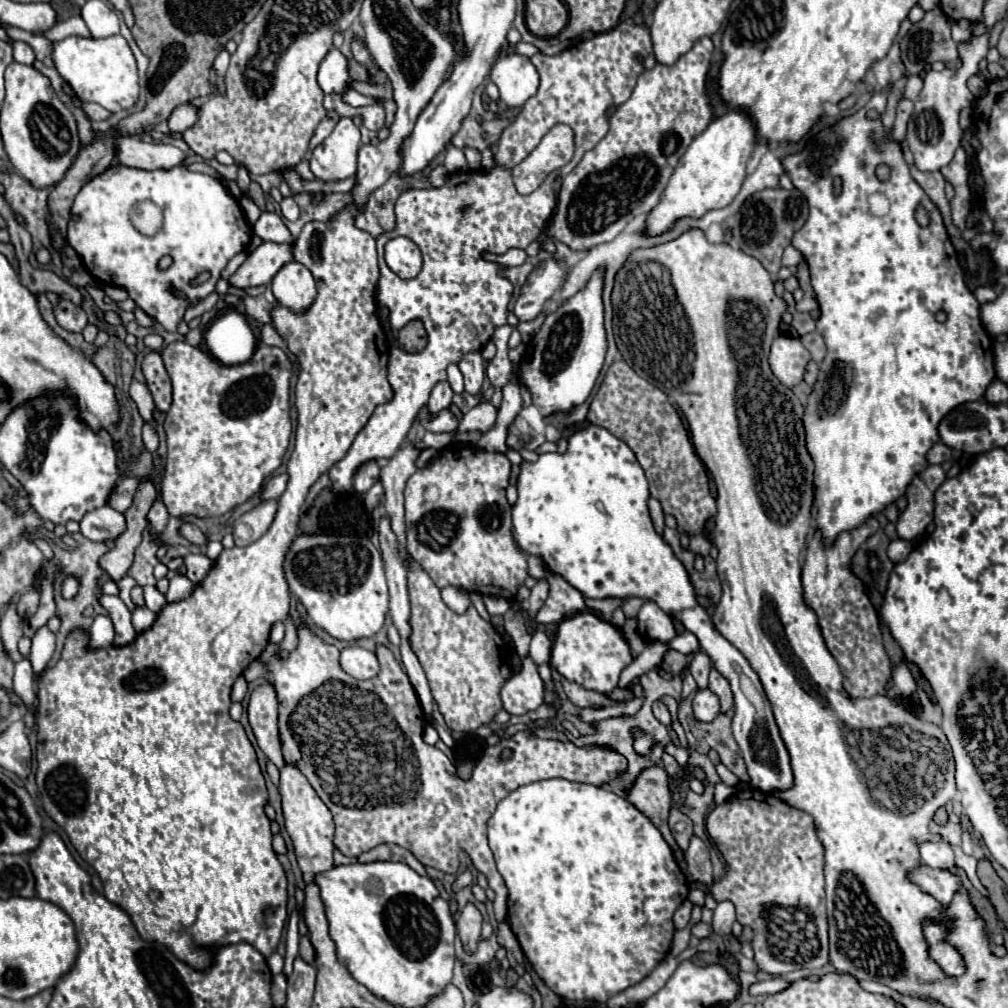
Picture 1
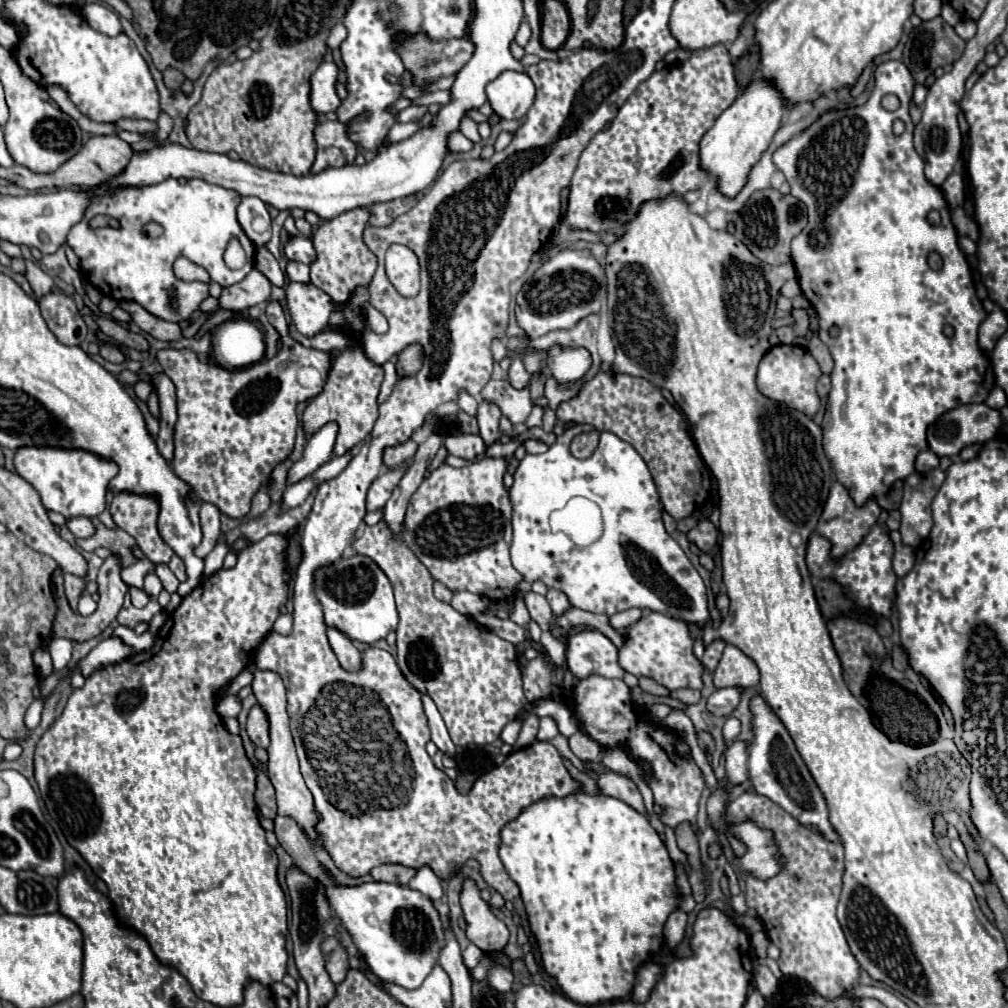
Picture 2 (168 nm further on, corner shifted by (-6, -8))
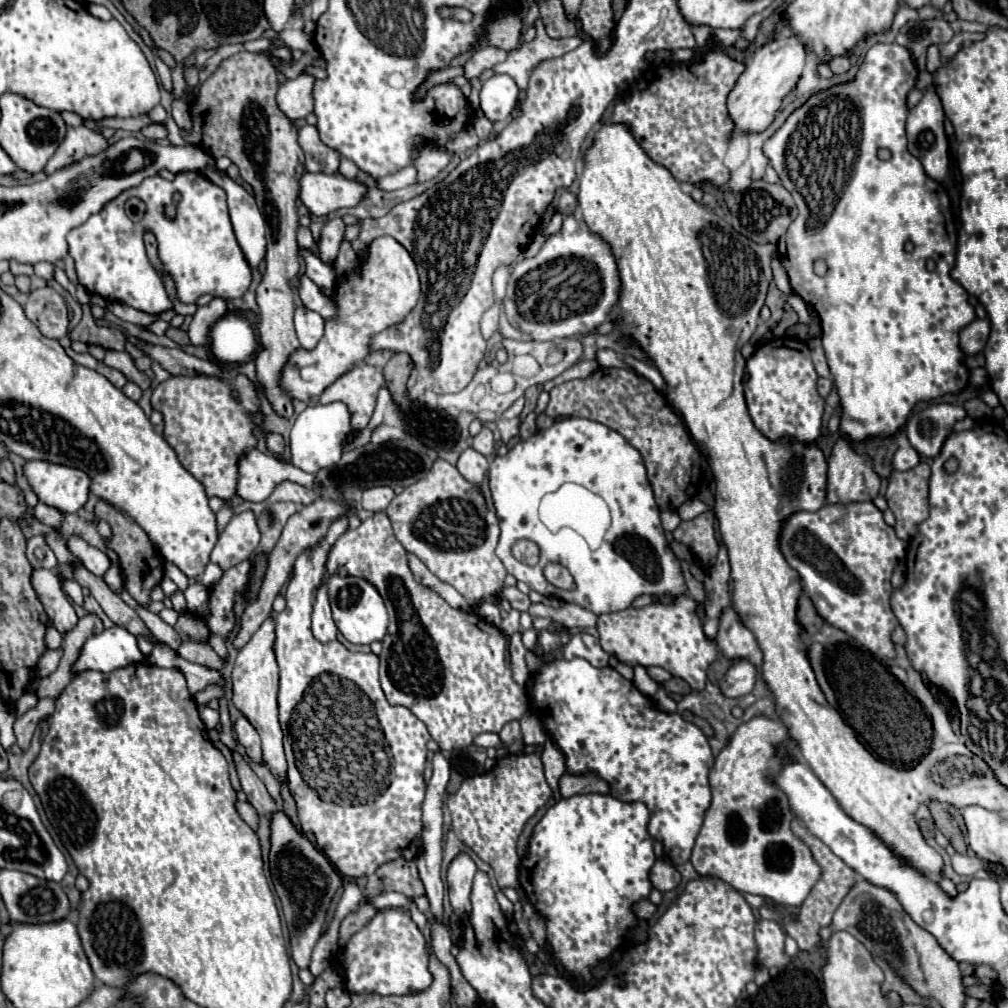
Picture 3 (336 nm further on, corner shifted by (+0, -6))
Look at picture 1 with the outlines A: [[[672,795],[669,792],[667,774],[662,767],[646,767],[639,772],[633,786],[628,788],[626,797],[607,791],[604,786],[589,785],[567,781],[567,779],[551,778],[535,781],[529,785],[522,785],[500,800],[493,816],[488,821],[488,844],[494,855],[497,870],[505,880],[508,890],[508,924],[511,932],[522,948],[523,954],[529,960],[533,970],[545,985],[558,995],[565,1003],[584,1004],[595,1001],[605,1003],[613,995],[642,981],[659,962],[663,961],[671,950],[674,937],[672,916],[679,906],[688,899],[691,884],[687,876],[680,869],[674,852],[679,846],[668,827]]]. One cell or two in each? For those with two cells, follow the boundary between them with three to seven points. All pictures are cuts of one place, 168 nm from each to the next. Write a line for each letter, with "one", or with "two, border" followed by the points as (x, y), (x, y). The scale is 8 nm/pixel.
A: two, border (626, 797), (644, 814), (674, 851)

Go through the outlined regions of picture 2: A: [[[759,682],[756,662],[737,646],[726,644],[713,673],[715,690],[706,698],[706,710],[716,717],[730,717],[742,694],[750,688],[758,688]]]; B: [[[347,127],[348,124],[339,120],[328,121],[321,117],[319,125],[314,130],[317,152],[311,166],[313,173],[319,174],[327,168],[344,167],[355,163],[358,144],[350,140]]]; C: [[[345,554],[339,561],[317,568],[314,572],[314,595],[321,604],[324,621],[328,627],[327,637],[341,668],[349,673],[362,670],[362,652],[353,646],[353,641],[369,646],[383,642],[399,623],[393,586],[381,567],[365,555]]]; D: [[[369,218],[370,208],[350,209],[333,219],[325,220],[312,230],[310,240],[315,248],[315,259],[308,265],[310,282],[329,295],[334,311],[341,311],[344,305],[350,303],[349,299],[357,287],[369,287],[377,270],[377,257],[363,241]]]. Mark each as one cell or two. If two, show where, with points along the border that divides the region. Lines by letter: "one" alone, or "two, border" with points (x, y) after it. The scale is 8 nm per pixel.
A: two, border (715, 690), (735, 685), (743, 692)
B: one
C: two, border (328, 628), (337, 628), (351, 640)
D: one

